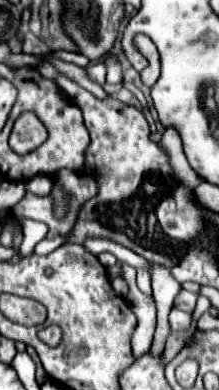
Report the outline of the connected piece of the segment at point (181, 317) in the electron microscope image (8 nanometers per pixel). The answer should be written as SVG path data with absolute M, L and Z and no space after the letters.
M171 309L168 323L170 323L170 333L180 333L180 331L188 331L190 327L190 313L184 313L180 309Z

